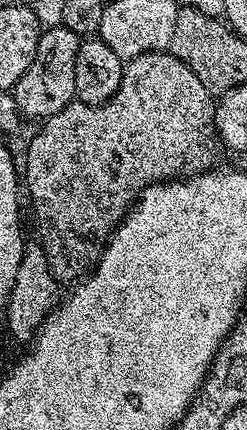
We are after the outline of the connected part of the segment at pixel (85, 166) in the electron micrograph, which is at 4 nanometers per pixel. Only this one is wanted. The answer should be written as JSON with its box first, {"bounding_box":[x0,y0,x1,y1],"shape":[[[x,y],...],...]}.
{"bounding_box":[22,51,213,280],"shape":[[[151,51],[125,62],[122,85],[110,101],[102,105],[73,101],[39,124],[40,132],[29,141],[24,163],[22,159],[22,171],[28,174],[26,195],[28,191],[32,198],[32,215],[40,230],[38,242],[56,279],[79,280],[80,271],[87,272],[95,264],[116,226],[124,222],[126,209],[139,199],[144,188],[191,177],[213,166],[212,147],[204,140],[213,115],[213,96],[194,77],[194,69],[171,53]]]}

